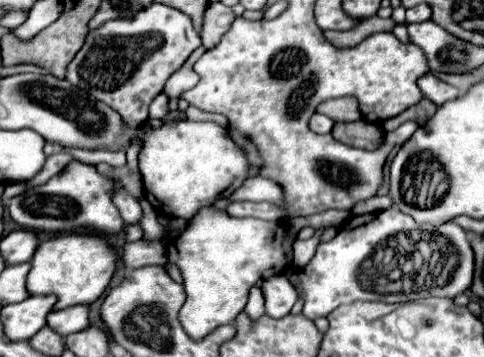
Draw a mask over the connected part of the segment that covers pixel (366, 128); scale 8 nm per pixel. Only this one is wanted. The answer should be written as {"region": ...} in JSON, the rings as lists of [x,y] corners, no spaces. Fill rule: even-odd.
{"region":[[[357,120],[357,122],[337,122],[333,128],[333,138],[363,150],[377,150],[383,142],[383,130],[369,122],[369,120]]]}

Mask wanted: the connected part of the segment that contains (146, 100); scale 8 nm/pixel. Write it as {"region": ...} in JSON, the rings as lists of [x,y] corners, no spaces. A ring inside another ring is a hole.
{"region":[[[151,4],[131,20],[111,20],[103,28],[91,30],[67,68],[67,80],[91,92],[97,100],[111,104],[127,124],[139,126],[149,118],[149,104],[163,92],[167,78],[199,46],[201,38],[187,14],[165,4]]]}

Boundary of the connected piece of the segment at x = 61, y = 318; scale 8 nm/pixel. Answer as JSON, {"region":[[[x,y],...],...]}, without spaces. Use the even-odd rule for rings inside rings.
{"region":[[[77,304],[63,310],[53,310],[47,316],[47,326],[55,328],[61,336],[69,336],[71,332],[79,332],[89,326],[89,306]]]}

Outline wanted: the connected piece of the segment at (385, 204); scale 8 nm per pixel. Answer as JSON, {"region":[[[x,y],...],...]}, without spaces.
{"region":[[[373,196],[371,200],[361,202],[353,208],[353,214],[369,214],[369,212],[381,212],[393,206],[393,200],[389,196]]]}

